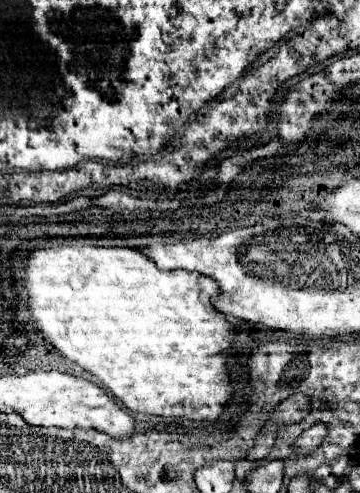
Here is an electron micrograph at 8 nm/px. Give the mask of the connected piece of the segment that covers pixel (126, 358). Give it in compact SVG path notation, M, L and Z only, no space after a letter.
M59 245L27 251L21 285L27 291L31 321L45 341L65 359L95 375L127 409L215 421L231 399L225 355L235 327L213 307L211 297L219 289L209 277L189 271L161 271L145 255L129 247Z

